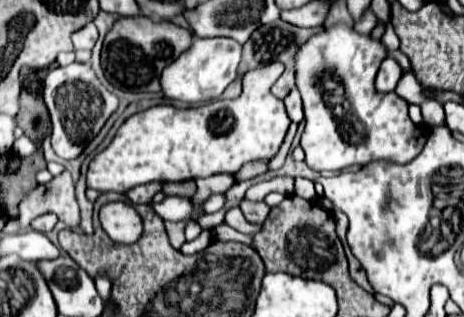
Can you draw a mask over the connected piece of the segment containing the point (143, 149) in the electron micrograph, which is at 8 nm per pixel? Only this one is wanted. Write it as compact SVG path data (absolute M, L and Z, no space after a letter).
M271 62L265 68L251 70L243 76L243 92L235 100L215 100L199 108L175 108L175 106L153 106L131 116L113 138L111 146L97 154L87 172L87 186L95 190L127 192L139 184L149 182L185 182L193 178L207 178L213 174L237 174L247 162L271 160L287 134L291 120L287 118L283 100L275 98L269 88L283 74L283 64Z

